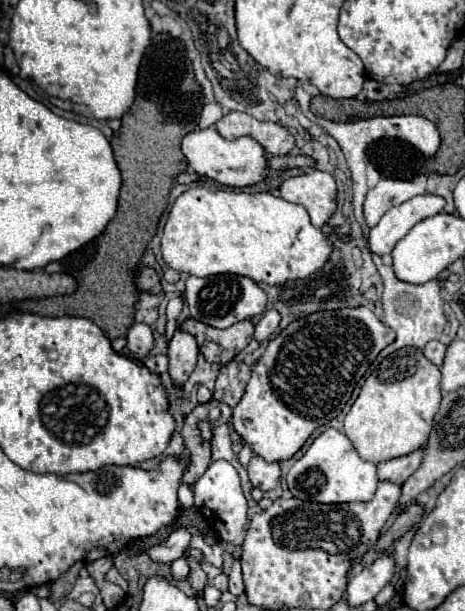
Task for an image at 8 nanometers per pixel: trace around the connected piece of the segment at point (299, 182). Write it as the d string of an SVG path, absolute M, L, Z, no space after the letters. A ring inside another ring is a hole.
M315 169L313 173L291 177L281 183L279 191L285 201L303 205L317 227L323 227L337 209L337 185L325 171Z

